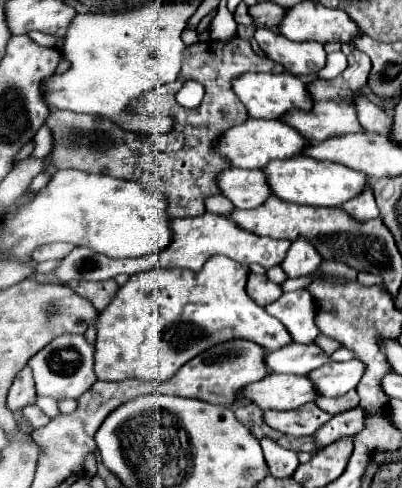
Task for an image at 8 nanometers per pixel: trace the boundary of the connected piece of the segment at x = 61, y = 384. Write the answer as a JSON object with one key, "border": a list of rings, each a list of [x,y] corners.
{"border":[[[59,335],[53,339],[27,363],[33,369],[37,393],[53,397],[57,401],[79,399],[97,381],[93,373],[93,353],[95,347],[87,341],[85,335]]]}

